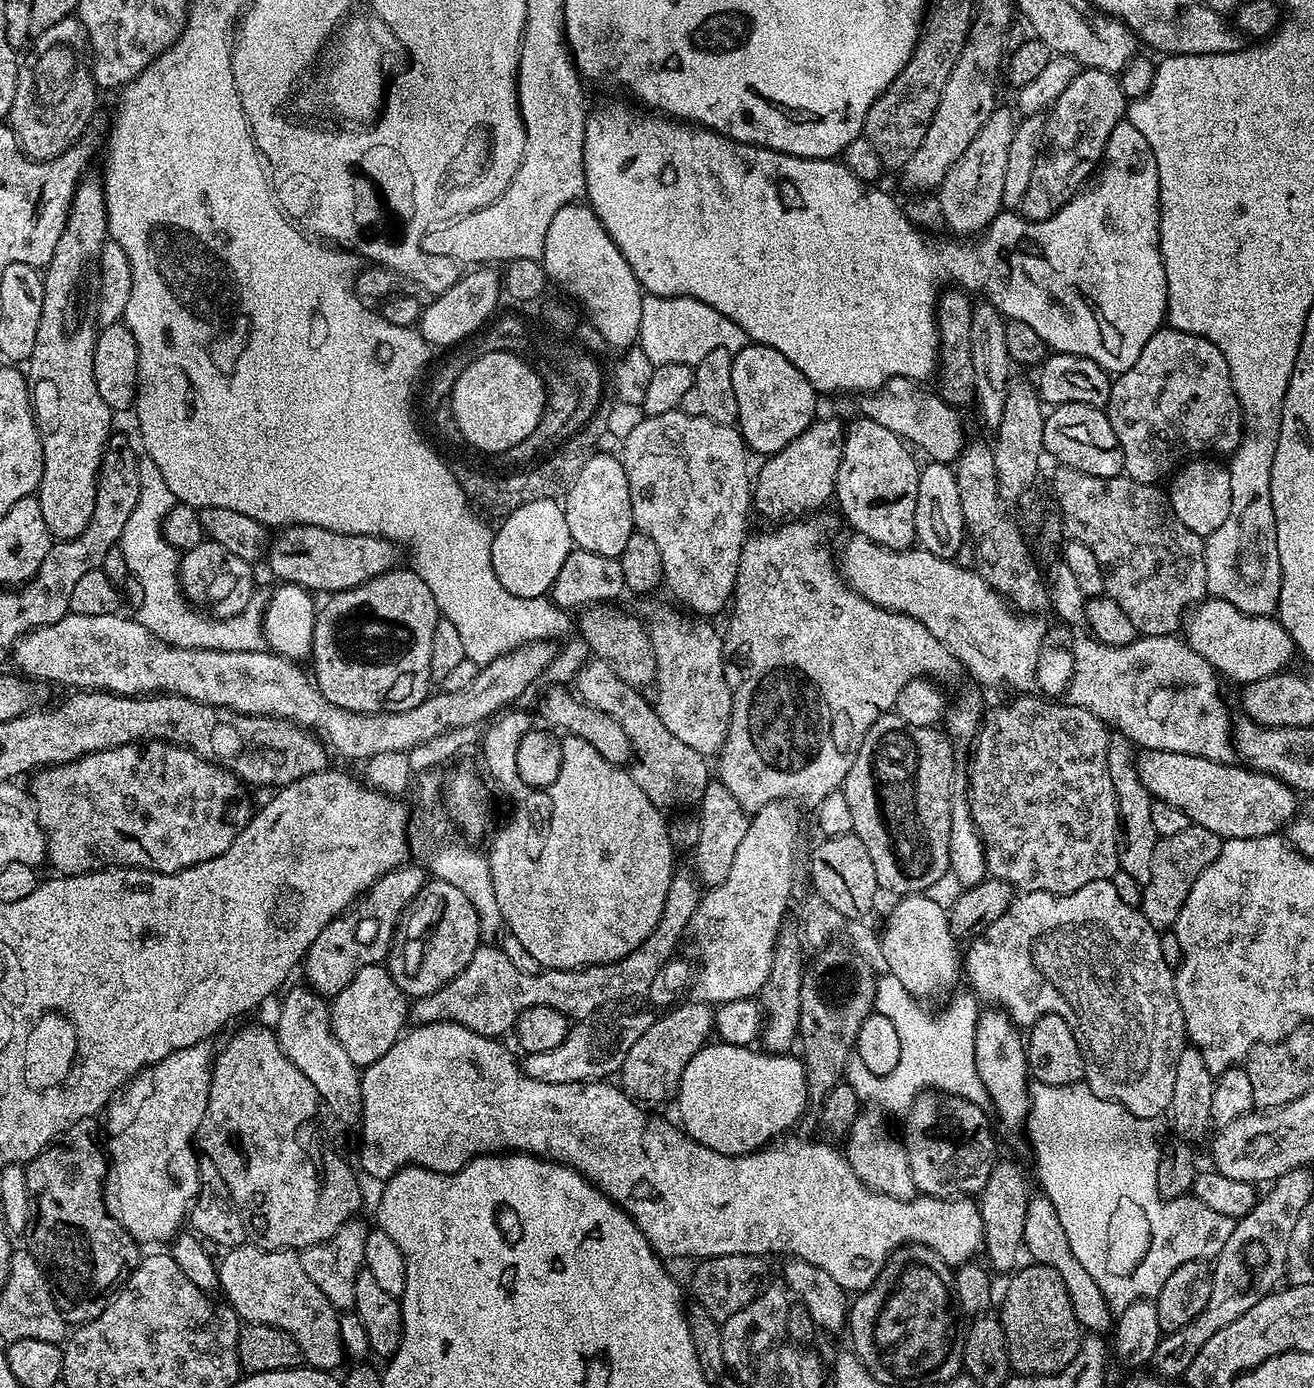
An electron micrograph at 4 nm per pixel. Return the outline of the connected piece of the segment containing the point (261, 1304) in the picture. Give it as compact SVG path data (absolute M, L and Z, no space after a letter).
M245 1242L227 1249L219 1257L218 1267L219 1291L224 1292L223 1299L241 1321L286 1330L286 1334L298 1342L307 1367L332 1372L340 1363L345 1363L342 1334L338 1334L338 1310L328 1301L326 1294L306 1278L306 1270L302 1270L300 1257L295 1251L273 1250Z

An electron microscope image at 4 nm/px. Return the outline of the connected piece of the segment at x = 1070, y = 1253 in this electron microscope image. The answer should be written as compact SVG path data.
M1032 1194L1028 1197L1026 1206L1026 1226L1024 1227L1024 1248L1033 1261L1045 1264L1058 1274L1062 1274L1062 1282L1066 1282L1066 1294L1070 1294L1070 1302L1074 1306L1076 1319L1080 1321L1081 1329L1092 1334L1104 1334L1113 1327L1114 1312L1108 1307L1102 1290L1098 1290L1094 1278L1082 1267L1082 1262L1074 1258L1074 1250L1070 1250L1070 1242L1066 1238L1066 1229L1058 1219L1058 1210L1054 1210L1054 1202L1043 1194Z

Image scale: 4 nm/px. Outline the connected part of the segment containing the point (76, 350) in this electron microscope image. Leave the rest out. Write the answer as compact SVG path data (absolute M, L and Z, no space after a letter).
M99 179L81 180L76 188L72 199L72 208L68 212L68 221L62 230L62 238L58 240L58 246L54 250L54 258L46 266L44 277L44 297L42 298L42 322L38 322L38 338L34 338L34 354L26 361L26 379L30 389L32 401L32 415L36 417L36 429L40 431L40 445L42 446L42 478L38 489L38 499L42 506L42 518L46 518L46 526L57 541L73 540L90 526L90 517L94 515L94 502L96 501L96 479L100 473L100 463L104 447L108 444L108 437L114 431L112 419L114 413L111 408L102 402L102 394L98 394L98 386L94 386L94 346L98 335L98 306L100 305L100 255L102 246L108 241L108 215L106 214L106 202L104 201L104 186Z

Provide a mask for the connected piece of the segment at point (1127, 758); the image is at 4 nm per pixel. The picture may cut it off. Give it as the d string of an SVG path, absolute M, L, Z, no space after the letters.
M1116 734L1109 739L1108 769L1110 770L1110 782L1114 782L1114 794L1120 819L1120 835L1118 837L1120 872L1128 875L1136 883L1136 886L1143 886L1146 882L1150 882L1150 865L1154 862L1154 846L1158 837L1150 814L1153 798L1146 790L1146 786L1142 784L1142 778L1138 778L1137 755L1137 749L1128 737Z

